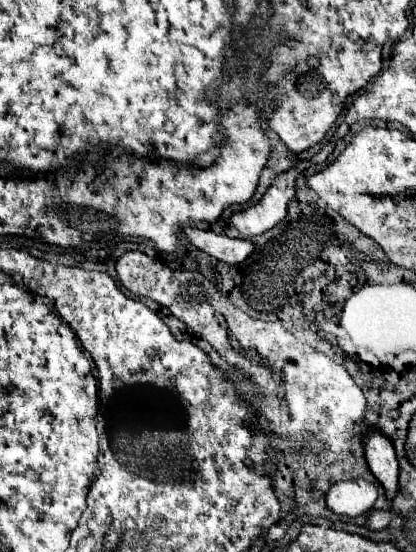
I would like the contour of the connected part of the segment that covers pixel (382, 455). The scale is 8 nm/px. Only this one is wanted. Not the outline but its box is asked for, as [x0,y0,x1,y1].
[364,428,398,498]

